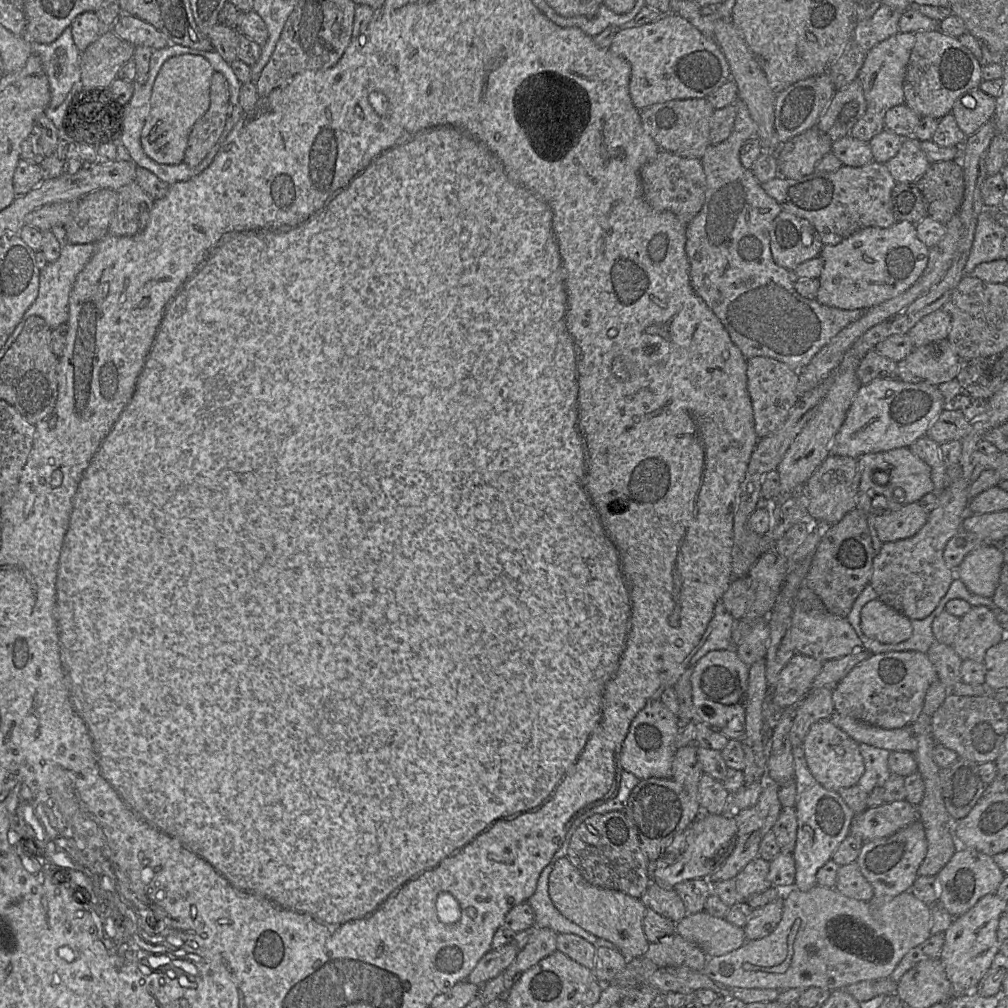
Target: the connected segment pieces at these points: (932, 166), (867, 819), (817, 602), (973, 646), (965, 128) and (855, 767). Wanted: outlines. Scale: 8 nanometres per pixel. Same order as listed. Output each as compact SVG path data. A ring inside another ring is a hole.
M960 160L930 163L915 183L925 199L927 215L932 219L946 224L959 211L964 195L964 172Z
M906 800L868 807L856 814L850 834L863 842L881 839L919 820L918 808Z
M802 585L793 600L791 640L795 653L825 662L862 649L862 643L846 617L830 613L821 599L806 585Z
M972 606L960 618L952 647L962 659L983 662L986 651L1006 636L995 614L986 606Z
M974 88L957 98L950 113L954 116L959 129L969 136L993 119L995 108L995 97Z
M829 719L813 723L802 741L802 746L811 774L823 787L838 792L841 788L858 784L858 780L864 772L859 743Z

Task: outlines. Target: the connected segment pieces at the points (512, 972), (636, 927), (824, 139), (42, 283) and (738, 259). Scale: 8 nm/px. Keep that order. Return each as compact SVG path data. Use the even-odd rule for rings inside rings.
M549 928L535 929L527 944L503 972L506 993L525 971L556 950L556 937L557 933Z
M567 857L558 859L549 875L548 893L557 910L593 935L612 942L626 958L643 956L649 947L643 931L646 906L639 898L586 881Z
M817 127L782 144L776 151L778 176L799 179L811 175L822 158L831 152L833 141Z
M66 243L59 258L48 263L40 270L38 294L33 304L26 310L20 321L26 321L31 316L42 318L50 330L66 324L68 319L68 302L70 292L78 274L83 270L95 251L95 244Z
M738 98L733 105L735 105L737 108L737 114L731 134L723 142L717 145L710 145L703 157L700 159L704 173L706 175L706 194L705 202L701 210L686 226L685 251L690 265L690 283L695 293L706 303L706 305L721 321L732 342L739 348L747 360L757 356L769 357L786 364L794 371L800 371L834 336L836 336L849 324L860 319L865 314L867 309L842 310L839 308L822 305L816 299L804 298L794 288L796 279L793 277L792 272L775 263L770 247L770 229L772 222L782 211L782 208L775 199L770 197L764 191L762 184L757 180L752 170L746 169L741 164L741 147L748 139L757 136L757 124L752 119L747 105L741 99Z

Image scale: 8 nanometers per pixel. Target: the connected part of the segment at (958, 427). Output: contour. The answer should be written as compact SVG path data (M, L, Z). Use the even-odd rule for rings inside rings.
M946 407L928 428L925 436L938 444L952 440L962 441L971 431L972 423L961 410Z

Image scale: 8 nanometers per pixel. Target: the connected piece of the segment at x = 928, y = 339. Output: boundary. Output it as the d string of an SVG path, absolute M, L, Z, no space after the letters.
M942 308L923 317L907 333L914 348L945 339L951 326L951 316Z

